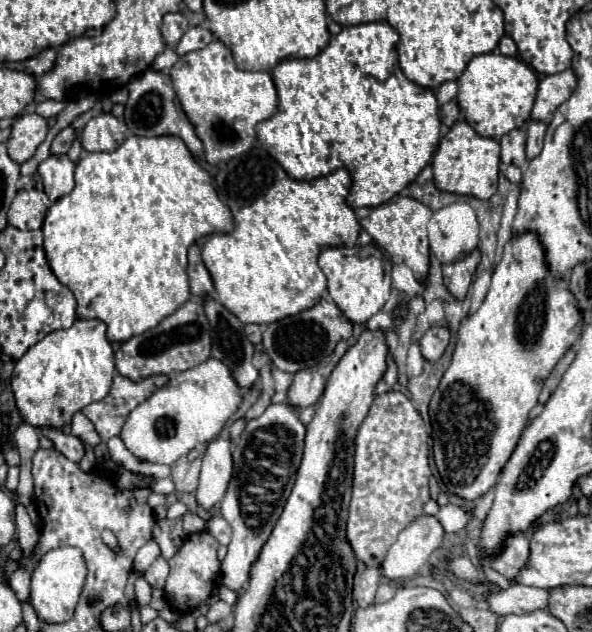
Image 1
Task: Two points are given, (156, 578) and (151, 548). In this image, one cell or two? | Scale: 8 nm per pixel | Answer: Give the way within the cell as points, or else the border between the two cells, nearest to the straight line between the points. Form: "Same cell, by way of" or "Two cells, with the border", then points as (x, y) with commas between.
Two cells, with the border (142, 574), (145, 573), (147, 569), (149, 569), (149, 567), (153, 564), (153, 561), (157, 559), (157, 557), (161, 556)

